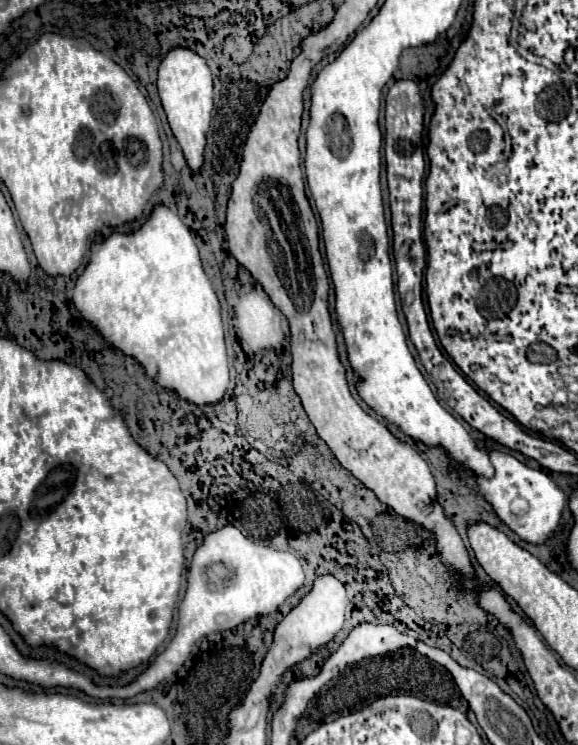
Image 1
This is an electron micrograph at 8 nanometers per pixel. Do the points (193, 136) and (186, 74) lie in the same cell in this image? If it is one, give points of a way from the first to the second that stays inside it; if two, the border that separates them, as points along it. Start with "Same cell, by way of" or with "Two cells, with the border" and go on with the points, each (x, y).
Same cell, by way of (183, 106)

